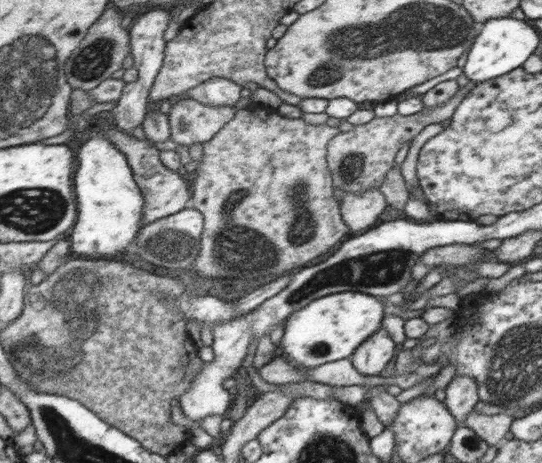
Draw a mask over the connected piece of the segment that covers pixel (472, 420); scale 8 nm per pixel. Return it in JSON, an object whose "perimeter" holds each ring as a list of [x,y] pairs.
{"perimeter":[[[474,410],[468,413],[464,419],[463,426],[475,431],[484,442],[490,446],[498,446],[504,441],[503,435],[509,430],[514,416],[499,414],[496,417],[483,416]]]}

